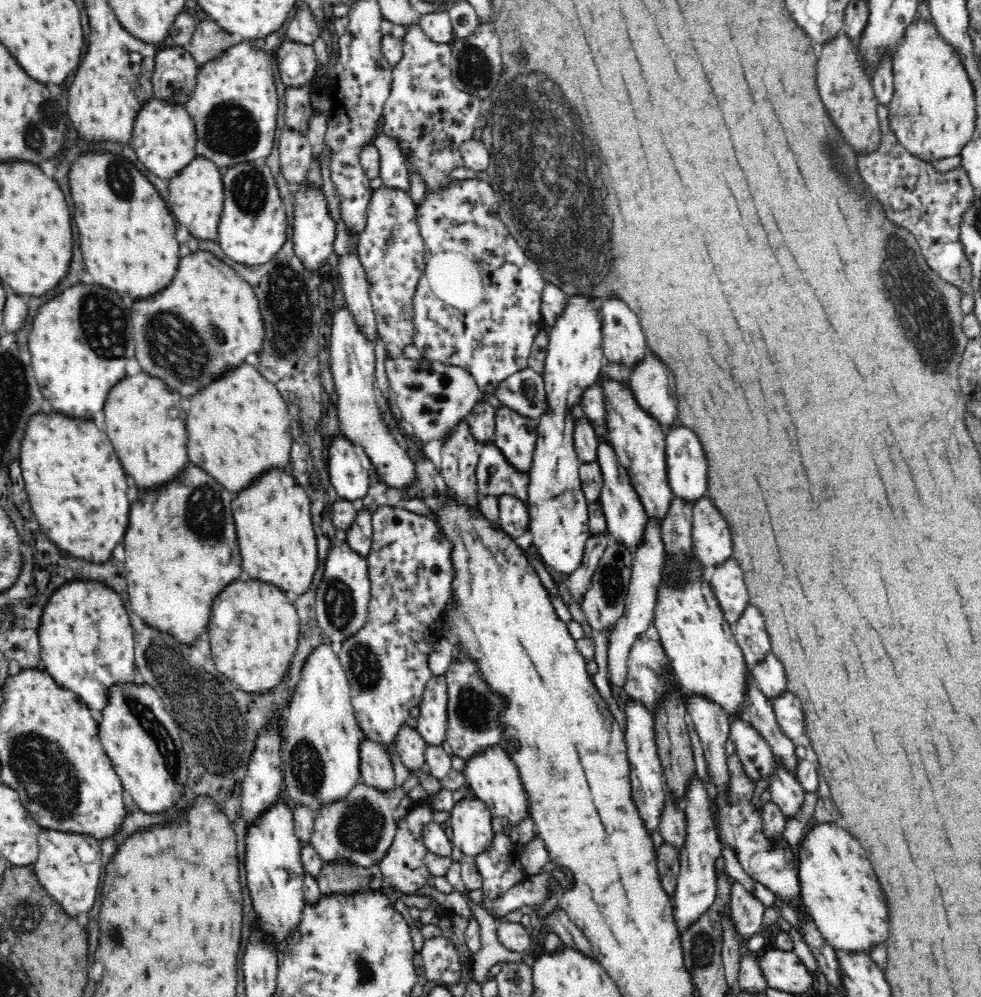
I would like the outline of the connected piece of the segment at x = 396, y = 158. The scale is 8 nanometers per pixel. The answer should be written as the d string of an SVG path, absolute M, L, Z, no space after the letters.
M381 133L373 140L380 151L380 174L384 185L389 188L408 191L411 186L410 173L395 140Z

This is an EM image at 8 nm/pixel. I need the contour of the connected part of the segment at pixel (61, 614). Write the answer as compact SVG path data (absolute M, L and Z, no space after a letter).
M76 580L62 586L46 604L44 614L41 616L40 630L38 630L39 647L41 652L41 669L50 674L56 684L73 692L80 702L90 710L103 712L108 706L110 692L114 686L120 684L134 684L136 662L134 662L134 630L129 614L122 603L122 598L110 588L92 580Z

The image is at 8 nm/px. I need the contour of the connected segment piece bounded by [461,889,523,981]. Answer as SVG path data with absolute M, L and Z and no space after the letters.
M465 889L461 892L469 906L472 916L479 924L480 950L472 954L472 968L470 976L476 981L483 981L490 971L490 967L497 963L509 963L521 960L523 952L508 950L498 939L497 922L486 908L476 903L469 896L470 891Z

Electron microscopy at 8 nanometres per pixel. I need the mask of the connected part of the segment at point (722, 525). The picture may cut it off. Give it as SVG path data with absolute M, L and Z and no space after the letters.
M702 498L693 505L692 526L695 556L703 567L718 567L733 559L730 528L710 504L710 498Z

